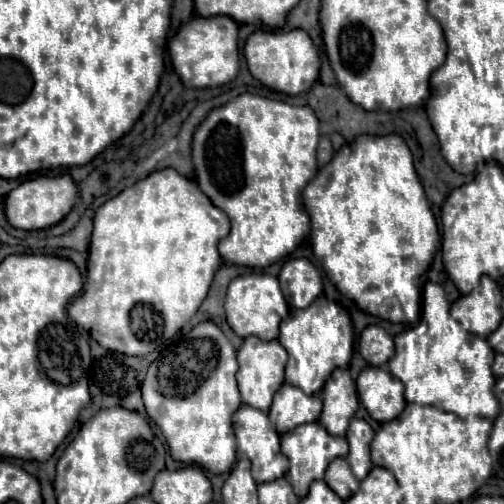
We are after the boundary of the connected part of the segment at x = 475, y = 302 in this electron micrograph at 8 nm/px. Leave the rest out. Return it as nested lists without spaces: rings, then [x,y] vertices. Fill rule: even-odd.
[[[483,276],[479,286],[467,296],[461,296],[451,304],[451,316],[469,332],[489,336],[503,320],[501,290],[499,286]]]

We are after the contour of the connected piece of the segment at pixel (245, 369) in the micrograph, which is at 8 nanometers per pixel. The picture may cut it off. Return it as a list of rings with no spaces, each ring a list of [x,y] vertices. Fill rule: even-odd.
[[[249,336],[243,340],[239,352],[237,352],[237,362],[239,362],[239,372],[237,372],[237,382],[239,382],[239,392],[241,400],[247,406],[255,406],[257,410],[267,412],[273,400],[273,394],[277,388],[283,384],[283,370],[287,364],[287,350],[277,340],[263,342],[257,336]]]

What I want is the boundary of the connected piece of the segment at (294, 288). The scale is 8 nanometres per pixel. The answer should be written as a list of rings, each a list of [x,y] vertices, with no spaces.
[[[307,258],[287,260],[279,272],[279,284],[293,308],[307,308],[323,290],[321,274]]]

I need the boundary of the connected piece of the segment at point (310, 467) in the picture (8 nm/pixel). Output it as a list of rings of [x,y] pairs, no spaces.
[[[311,422],[311,426],[299,426],[299,430],[291,430],[291,434],[283,434],[281,446],[283,446],[283,454],[287,454],[287,458],[289,458],[287,480],[299,498],[303,498],[307,494],[309,484],[313,480],[323,478],[323,474],[333,458],[345,456],[349,450],[345,438],[331,438],[331,434],[327,434],[327,430],[323,430],[323,426],[319,426],[319,422]]]

